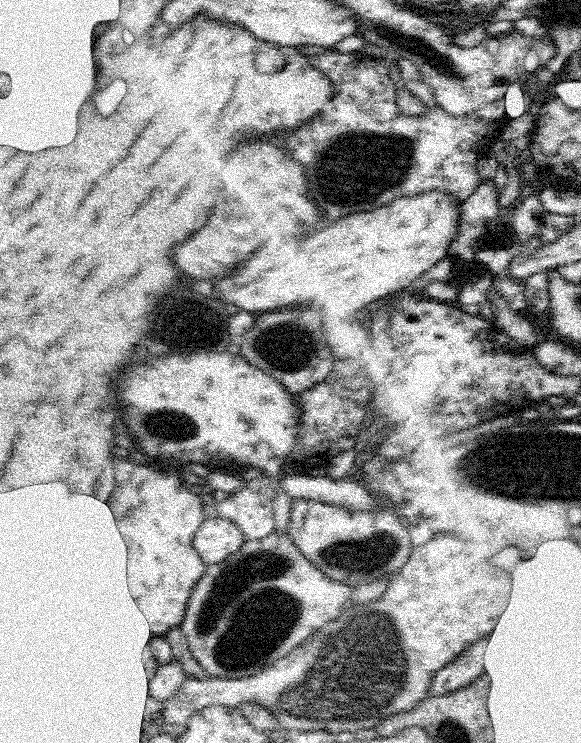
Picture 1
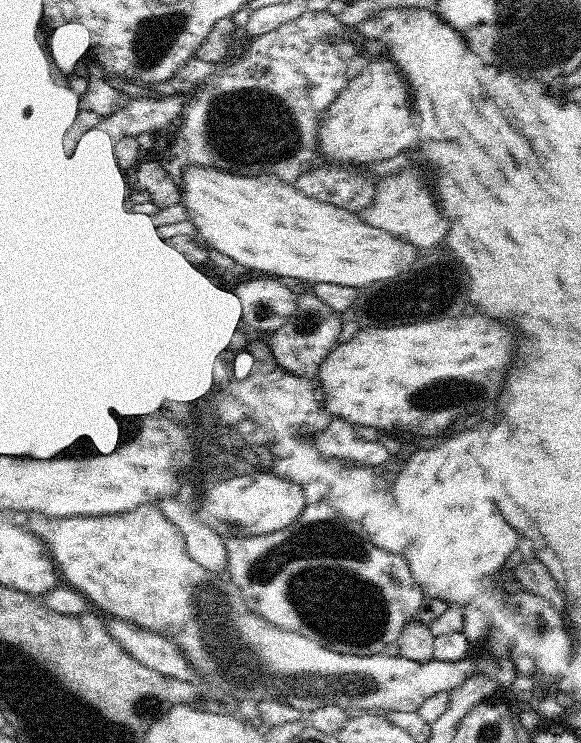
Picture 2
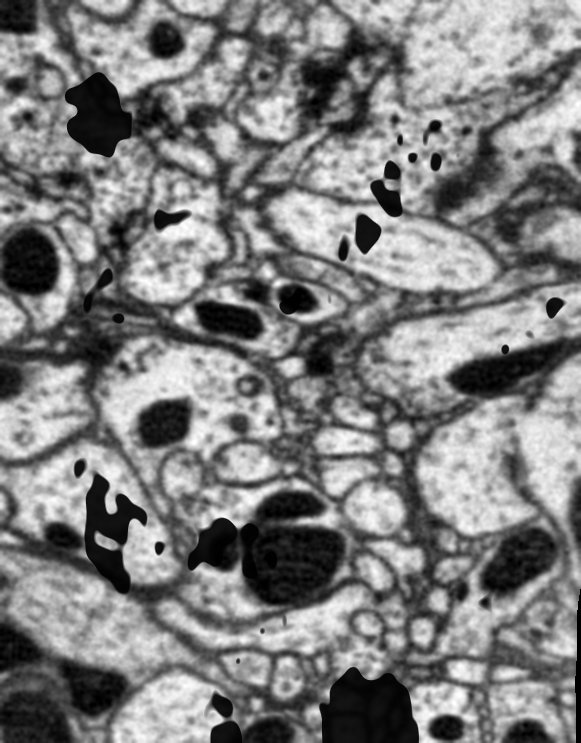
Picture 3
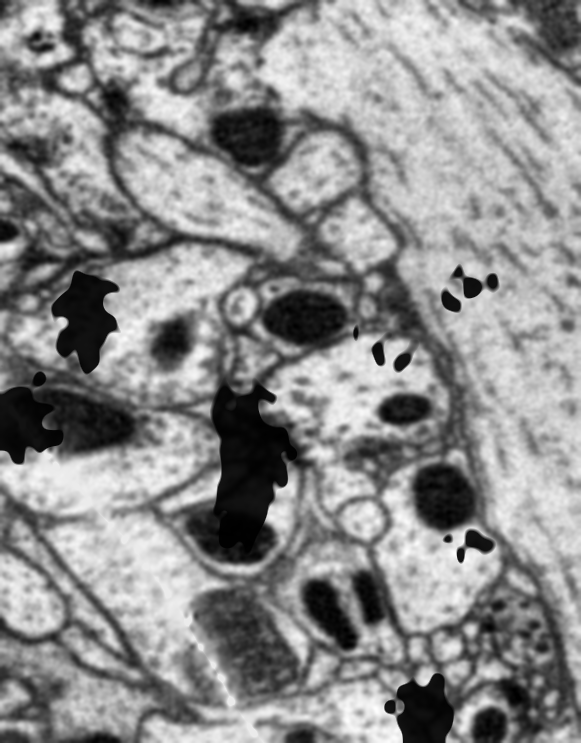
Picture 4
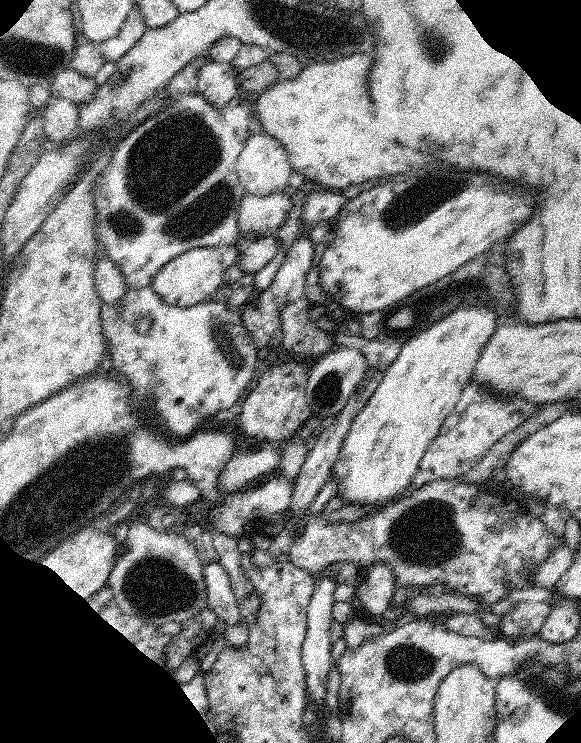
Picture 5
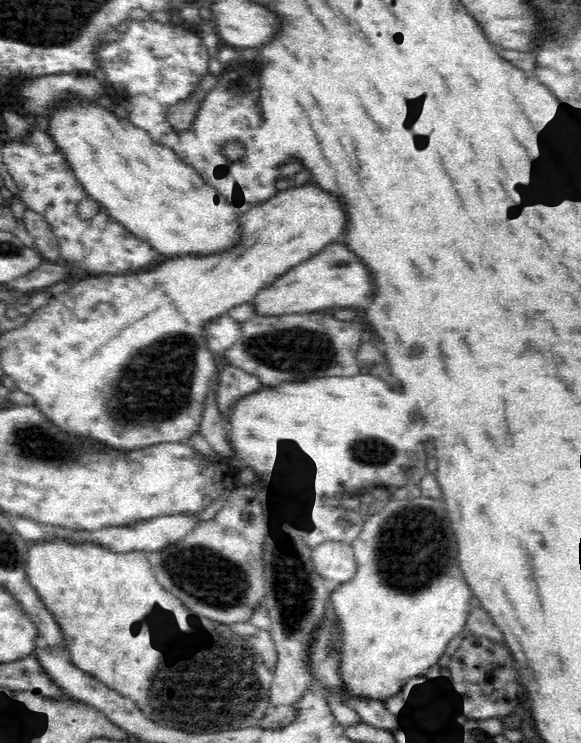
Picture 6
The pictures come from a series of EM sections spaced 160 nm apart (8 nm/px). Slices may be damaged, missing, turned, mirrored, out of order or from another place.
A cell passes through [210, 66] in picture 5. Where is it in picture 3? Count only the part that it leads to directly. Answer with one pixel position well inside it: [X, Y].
[369, 568]

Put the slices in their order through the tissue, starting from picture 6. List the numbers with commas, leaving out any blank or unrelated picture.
6, 4, 1, 2, 5, 3

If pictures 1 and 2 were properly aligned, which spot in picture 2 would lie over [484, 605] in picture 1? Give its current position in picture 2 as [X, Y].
[113, 582]

